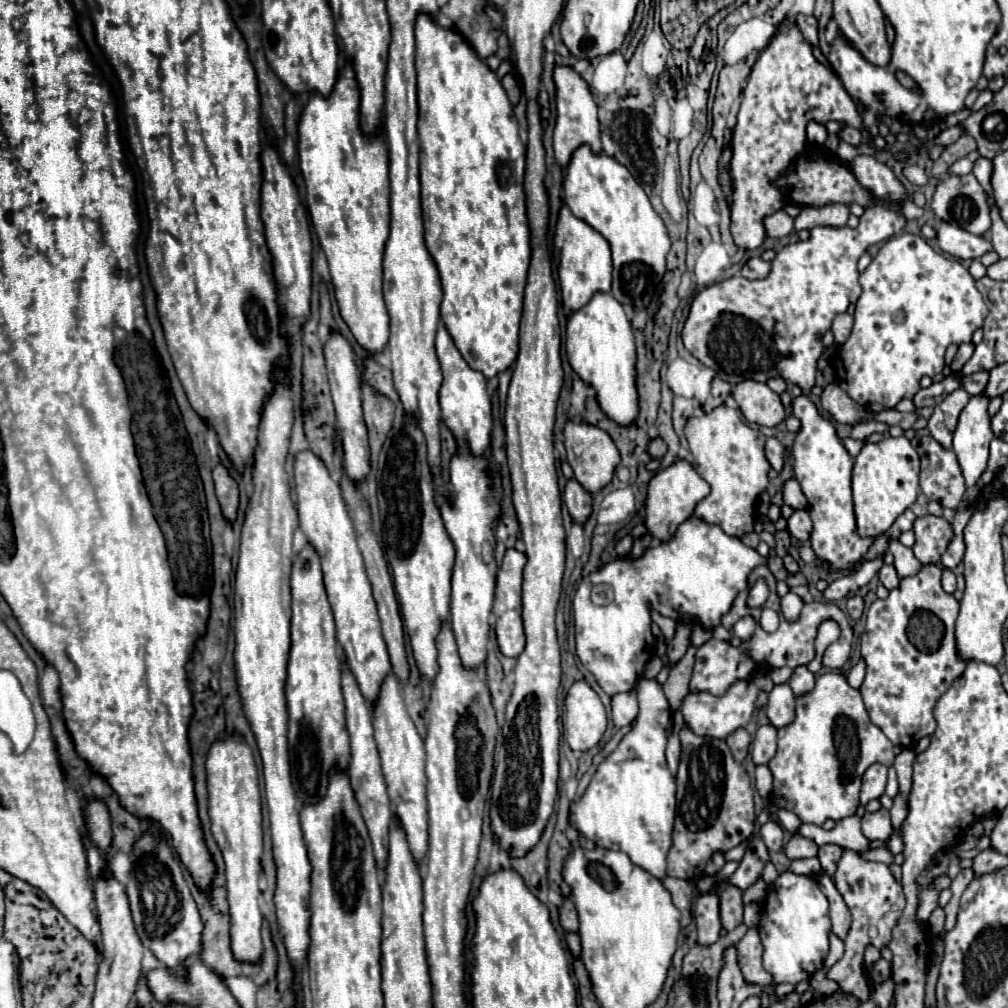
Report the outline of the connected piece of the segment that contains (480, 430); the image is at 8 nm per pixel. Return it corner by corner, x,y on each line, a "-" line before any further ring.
439,323
437,341
435,341
437,359
443,371
443,383
439,389
439,405
441,405
441,419
455,435
455,439
467,439
467,447
471,455
483,455
491,445
491,431
493,431
493,417
491,417
491,399
485,387
485,377
481,371
475,371
467,365
459,349
455,347
451,335
447,333
445,325

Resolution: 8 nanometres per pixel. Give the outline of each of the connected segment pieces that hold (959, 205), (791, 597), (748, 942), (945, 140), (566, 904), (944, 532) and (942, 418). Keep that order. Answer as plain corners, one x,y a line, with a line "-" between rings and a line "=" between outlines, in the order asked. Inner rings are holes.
973,173
963,175
963,177
961,175
945,175
937,183
937,191
933,195
931,207
933,207
935,217
939,217
951,225
957,225
973,235
985,235
991,229
991,217
989,217
991,209
987,203
987,195
=
787,593
785,597
781,597
781,611
789,622
794,622
799,618
803,609
803,599
797,597
795,593
=
751,927
745,937
735,945
737,957
739,957
739,967
749,983
757,983
761,987
773,985
771,975
763,969
761,965
761,955
763,955
763,945
759,939
759,931
=
959,125
955,127
949,127
949,129
943,129
935,139
933,139
933,145
941,145
941,147
949,147
951,143
955,143
955,139
959,139
963,135
963,129
=
567,897
559,909
559,923
565,931
577,931
579,929
579,921
577,921
577,911
575,911
575,905
573,901
=
923,515
915,519
913,531
915,531
915,545
913,545
915,557
923,565
929,565
929,563
939,565
941,555
945,553
947,545
953,539
951,523
943,517
=
955,389
951,395
947,395
947,399
943,399
943,403
939,403
929,419
929,431
933,435
933,439
945,447
951,449
951,437
953,431
957,427
957,419
961,409
967,405
969,401
969,393
965,389

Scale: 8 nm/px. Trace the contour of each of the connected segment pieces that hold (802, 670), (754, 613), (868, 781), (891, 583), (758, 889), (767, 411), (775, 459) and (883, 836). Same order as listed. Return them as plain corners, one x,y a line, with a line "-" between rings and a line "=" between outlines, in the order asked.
805,665
795,667
793,675
789,679
789,685
791,685
795,695
803,695
803,693
807,693
807,691
811,691
815,687
815,675
=
749,587
737,595
737,599
735,599
735,603
733,603
733,607
731,607
731,611
723,617
723,621
739,621
739,619
745,617
745,615
751,615
755,621
759,621
761,607
757,607
757,609
747,607
747,605
745,605
745,601
747,601
747,593
749,593
=
881,763
871,765
863,775
861,805
867,805
871,799
879,799
885,791
885,781
887,781
887,767
=
883,565
883,567
879,569
879,579
881,579
881,583
883,583
887,589
899,587
899,577
897,577
893,565
=
759,879
755,885
751,885
747,891
743,891
743,903
759,901
759,899
763,899
765,893
767,893
767,883
763,879
=
741,381
733,389
733,399
737,401
743,417
749,423
775,427
785,419
783,403
775,391
771,391
765,383
757,381
=
769,437
767,439
765,453
767,453
767,461
771,463
771,467
775,471
781,471
783,469
783,445
775,437
=
879,809
877,813
865,813
861,817
861,831
867,839
879,839
879,841
887,841
893,827
889,821
889,811
887,809

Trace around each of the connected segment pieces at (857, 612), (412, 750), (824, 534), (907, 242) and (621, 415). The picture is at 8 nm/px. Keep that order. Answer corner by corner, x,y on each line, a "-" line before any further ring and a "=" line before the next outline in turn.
851,595
847,599
847,611
851,619
859,619
863,615
863,599
859,595
=
393,673
387,675
383,681
379,699
373,705
373,727
375,727
375,741
381,755
381,767
389,791
389,799
395,809
395,817
405,831
409,849
413,853
415,863
421,863
427,855
427,799
425,799
425,747
423,739
417,733
401,695
401,687
=
799,397
793,401
793,415
801,421
801,431
795,437
793,447
793,469
807,501
809,515
813,519
811,547
813,551
831,565
831,571
847,571
867,553
873,539
859,537
855,531
855,513
851,497
851,469
853,459
843,447
835,433
835,427
823,419
809,397
=
905,233
891,237
861,273
859,283
863,291
855,305
855,325
847,343
835,351
833,367
837,383
841,383
847,395
871,411
893,409
901,399
911,399
921,389
919,381
923,375
933,377
943,371
945,349
951,343
969,343
973,331
983,325
987,315
987,305
969,271
957,259
937,253
917,235
=
597,293
583,309
569,317
565,353
573,371
587,385
595,387
603,413
623,427
633,423
635,415
639,415
639,395
635,387
635,337
621,303
615,301
611,293

